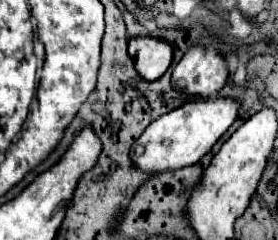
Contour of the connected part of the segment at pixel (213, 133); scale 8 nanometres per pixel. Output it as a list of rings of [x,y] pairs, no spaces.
[[[212,96],[188,102],[160,116],[144,130],[144,134],[132,144],[132,162],[144,172],[166,172],[192,166],[206,152],[210,152],[218,138],[234,124],[234,120],[238,118],[238,110],[240,102],[228,96]]]

